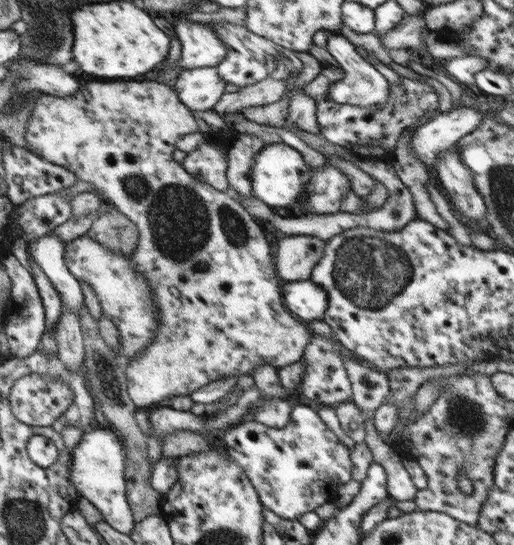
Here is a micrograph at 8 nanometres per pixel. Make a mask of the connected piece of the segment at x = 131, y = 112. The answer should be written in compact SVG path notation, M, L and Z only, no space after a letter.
M144 80L142 82L92 82L83 88L80 87L73 96L65 98L41 94L35 102L28 121L26 142L28 142L30 151L45 161L70 170L74 176L78 176L78 180L90 182L98 190L96 193L103 198L106 207L109 202L112 202L111 206L125 214L137 226L139 242L136 251L130 254L130 257L134 261L134 269L146 277L150 289L154 291L154 305L160 315L160 328L158 328L158 334L154 336L154 342L148 344L130 364L127 364L125 370L127 393L137 407L155 407L157 402L162 402L168 396L190 396L190 393L194 393L199 388L204 388L212 381L218 381L226 375L252 374L252 369L256 365L268 363L281 369L300 361L304 356L306 345L312 339L302 321L288 312L284 306L281 290L283 283L276 273L275 260L272 259L273 252L270 246L271 238L266 228L256 221L255 217L248 214L246 208L240 202L236 202L227 192L216 190L215 187L200 182L189 171L184 170L183 165L173 159L176 140L200 130L199 123L196 122L196 115L198 114L193 114L183 104L177 92L172 90L168 84L164 84L162 80Z

